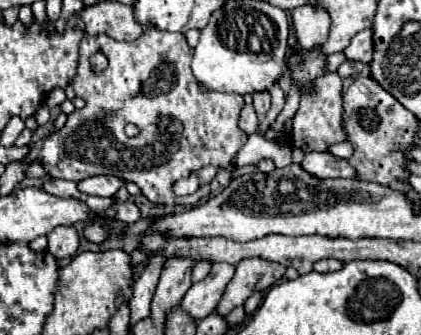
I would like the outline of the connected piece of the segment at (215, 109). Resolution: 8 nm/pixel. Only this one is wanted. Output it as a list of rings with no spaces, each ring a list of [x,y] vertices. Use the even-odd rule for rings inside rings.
[[[152,27],[132,43],[116,41],[108,35],[84,35],[80,43],[80,65],[74,79],[74,91],[78,97],[86,101],[86,107],[70,113],[66,125],[54,133],[54,139],[60,141],[60,163],[56,167],[46,165],[46,173],[50,177],[68,179],[76,183],[94,175],[116,175],[124,181],[136,183],[152,203],[162,203],[166,207],[196,205],[202,197],[210,195],[216,189],[226,187],[230,183],[228,161],[238,153],[238,149],[248,139],[248,135],[238,127],[238,115],[240,109],[244,107],[244,101],[240,95],[234,93],[218,91],[200,93],[196,77],[190,69],[192,51],[194,49],[186,43],[184,33],[160,31],[156,27]],[[98,51],[106,55],[108,67],[100,73],[94,73],[90,57]],[[126,123],[138,125],[140,135],[134,139],[126,137],[124,135]],[[208,165],[220,169],[208,185],[202,185],[198,191],[186,197],[178,197],[174,193],[174,183],[178,179],[188,179],[192,173]]]

